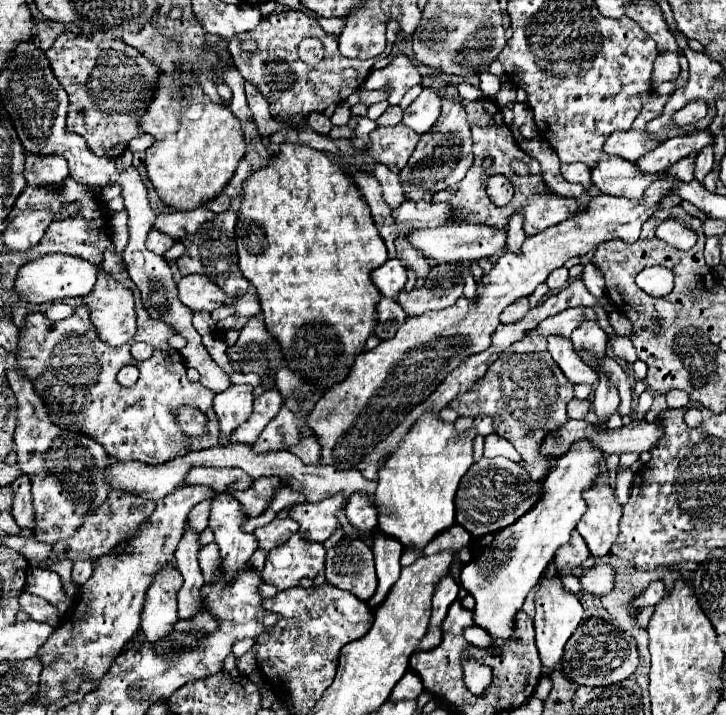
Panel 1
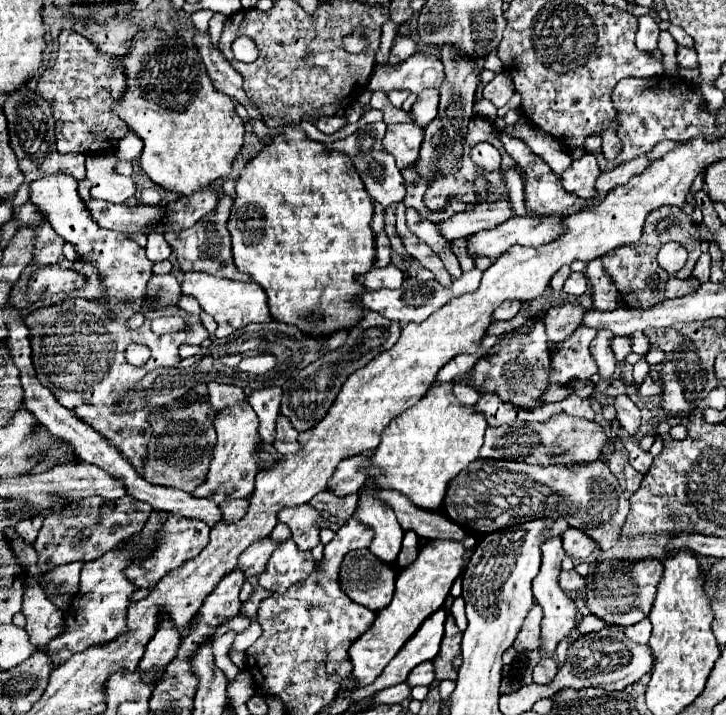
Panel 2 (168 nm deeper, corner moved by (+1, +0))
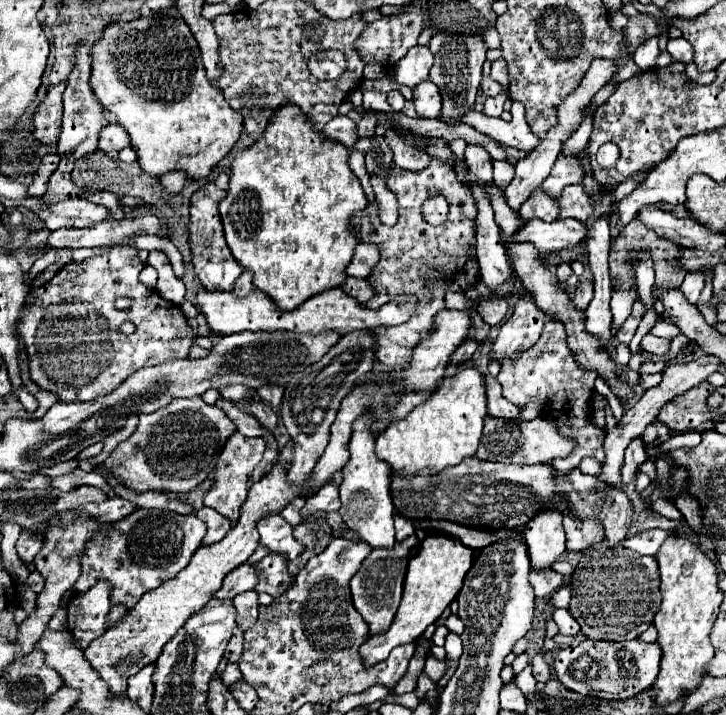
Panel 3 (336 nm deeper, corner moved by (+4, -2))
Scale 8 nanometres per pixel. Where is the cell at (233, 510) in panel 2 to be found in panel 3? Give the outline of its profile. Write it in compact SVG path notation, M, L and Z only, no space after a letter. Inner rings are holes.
M204 506L204 508L200 508L200 510L196 512L196 516L198 516L200 520L204 520L206 526L208 526L208 532L206 532L202 544L214 544L214 542L222 540L222 536L226 536L226 532L232 528L230 520L226 520L222 514L214 512L214 508L206 508L206 506Z

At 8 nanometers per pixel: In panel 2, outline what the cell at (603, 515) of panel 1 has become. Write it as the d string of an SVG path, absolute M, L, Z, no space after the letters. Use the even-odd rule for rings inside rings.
M477 458L449 482L441 508L447 518L479 536L539 518L565 518L569 526L589 534L601 550L609 550L621 536L621 526L629 514L629 498L603 460L569 466L531 466Z

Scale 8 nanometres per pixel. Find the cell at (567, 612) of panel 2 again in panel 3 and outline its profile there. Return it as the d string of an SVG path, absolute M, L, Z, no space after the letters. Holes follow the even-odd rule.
M546 510L524 528L524 540L528 546L532 568L546 570L564 554L564 528L562 514L556 510Z

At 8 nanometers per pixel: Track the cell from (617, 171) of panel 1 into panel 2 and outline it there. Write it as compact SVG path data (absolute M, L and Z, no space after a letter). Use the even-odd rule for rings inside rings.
M583 154L579 160L573 160L571 166L559 176L563 188L579 198L593 198L595 194L595 180L599 178L597 160L593 154Z

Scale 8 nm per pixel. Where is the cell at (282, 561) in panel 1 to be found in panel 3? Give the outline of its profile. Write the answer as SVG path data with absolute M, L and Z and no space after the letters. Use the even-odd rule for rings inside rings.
M268 554L256 566L258 566L256 568L258 578L260 578L254 588L256 592L268 592L272 598L278 598L292 586L292 576L288 570L286 556Z

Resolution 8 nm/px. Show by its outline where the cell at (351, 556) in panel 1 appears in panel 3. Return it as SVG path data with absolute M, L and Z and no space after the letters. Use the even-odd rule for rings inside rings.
M410 536L404 542L396 542L392 550L372 550L372 554L362 562L362 568L350 580L354 608L368 622L370 634L378 634L390 626L402 598L402 582L410 560L410 548L416 546L416 542L416 536Z

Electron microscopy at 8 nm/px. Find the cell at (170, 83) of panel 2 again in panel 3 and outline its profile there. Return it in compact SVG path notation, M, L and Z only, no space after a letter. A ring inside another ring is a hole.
M156 14L108 26L92 50L90 86L102 106L108 108L130 134L130 144L138 154L140 168L154 178L162 178L172 170L180 170L192 180L206 178L232 150L242 132L242 114L234 112L230 104L226 104L220 88L208 82L198 44L182 18Z

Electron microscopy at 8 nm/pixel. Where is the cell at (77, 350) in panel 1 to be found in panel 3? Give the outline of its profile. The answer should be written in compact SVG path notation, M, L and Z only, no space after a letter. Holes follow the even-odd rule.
M114 246L104 254L96 254L80 264L66 264L50 282L30 292L28 300L32 302L32 310L22 312L18 320L18 332L26 344L30 378L42 390L56 394L60 402L86 402L94 400L96 396L106 396L142 366L156 366L188 356L192 344L196 342L196 332L190 328L188 318L180 312L180 306L162 300L156 290L144 286L138 280L142 268L144 264L140 262L136 248ZM118 296L130 296L134 300L130 310L114 308L114 300ZM124 320L132 320L136 324L138 330L132 336L122 336L118 332L118 324Z

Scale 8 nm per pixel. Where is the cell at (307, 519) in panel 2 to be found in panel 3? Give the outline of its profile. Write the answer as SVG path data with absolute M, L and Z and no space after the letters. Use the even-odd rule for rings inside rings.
M280 514L278 516L266 516L258 522L260 532L260 544L268 546L276 554L284 554L290 560L302 554L302 544L294 540L294 526L288 524Z

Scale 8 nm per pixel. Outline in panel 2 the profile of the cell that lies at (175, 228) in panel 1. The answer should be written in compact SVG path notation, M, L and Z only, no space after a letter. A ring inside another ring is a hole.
M89 200L85 202L85 206L91 212L91 218L101 228L109 228L109 230L125 232L125 234L141 232L149 226L155 226L161 220L161 214L165 214L161 206L145 206L145 204L137 204L131 208L127 204Z

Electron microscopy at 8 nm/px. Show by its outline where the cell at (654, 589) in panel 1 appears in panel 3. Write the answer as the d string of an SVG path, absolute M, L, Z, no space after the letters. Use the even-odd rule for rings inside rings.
M624 546L604 552L586 550L572 578L570 614L578 620L590 640L624 642L640 636L654 620L660 608L660 572L654 556L642 556Z

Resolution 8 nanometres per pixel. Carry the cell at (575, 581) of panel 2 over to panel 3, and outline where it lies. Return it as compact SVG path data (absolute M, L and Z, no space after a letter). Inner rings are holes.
M532 570L530 572L530 584L534 588L534 594L544 598L552 596L564 582L564 576L554 570Z

